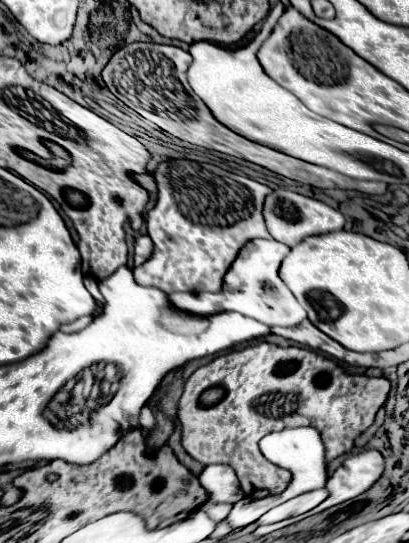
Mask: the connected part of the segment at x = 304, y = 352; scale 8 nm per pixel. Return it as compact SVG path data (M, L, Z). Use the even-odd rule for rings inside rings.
M255 344L243 350L233 350L229 354L217 356L205 366L199 366L185 382L183 396L179 400L179 420L183 424L183 448L199 460L203 466L207 464L229 464L239 476L241 490L249 498L263 498L269 494L281 494L289 482L291 472L271 464L259 450L259 440L273 430L293 428L293 426L313 426L319 430L325 444L325 458L331 462L333 458L347 454L353 448L353 442L359 434L363 434L375 420L377 410L383 406L389 394L387 378L371 378L359 374L347 374L343 368L309 348L281 348L275 344ZM215 390L217 396L209 398L205 392Z

